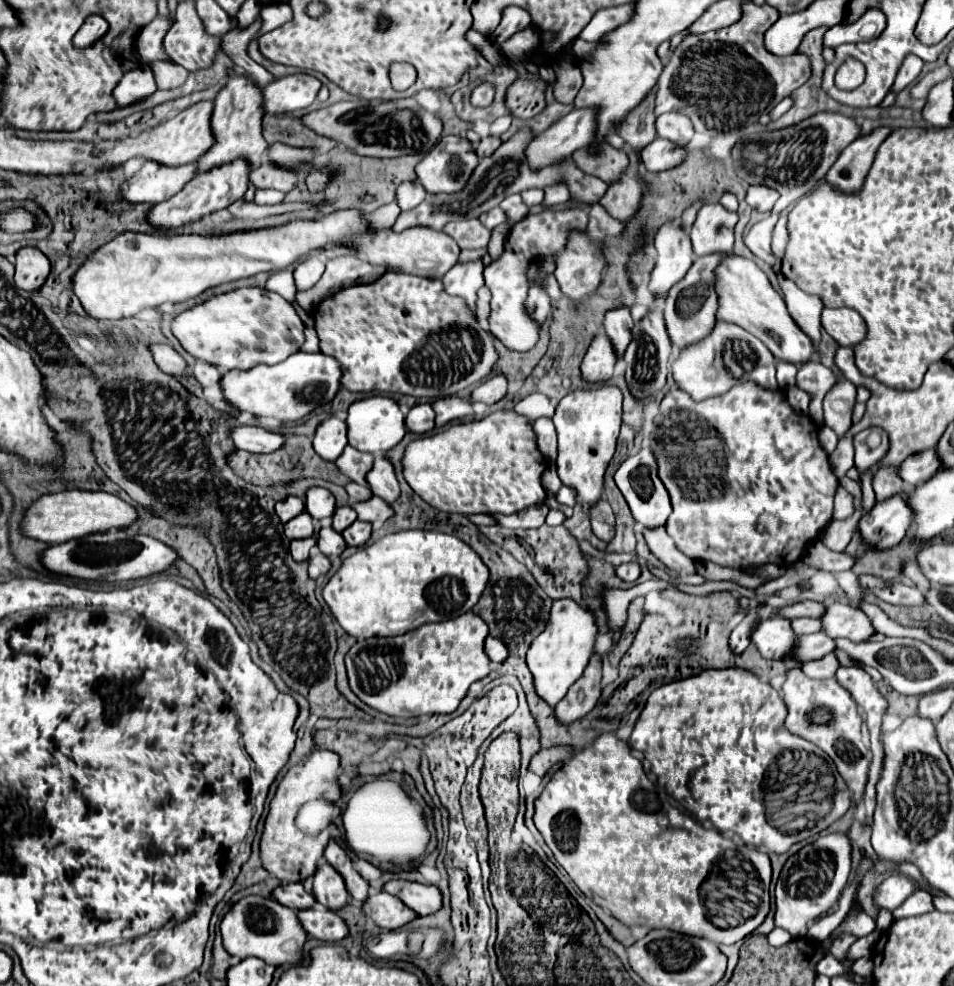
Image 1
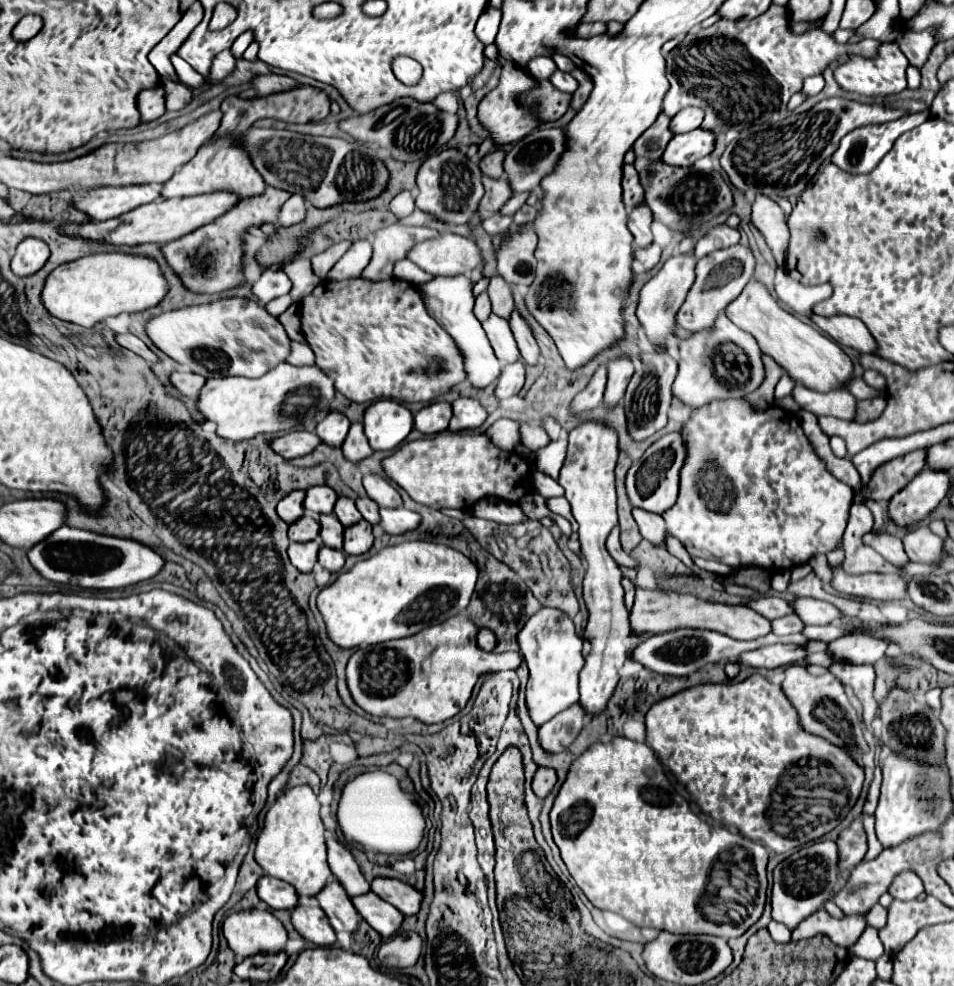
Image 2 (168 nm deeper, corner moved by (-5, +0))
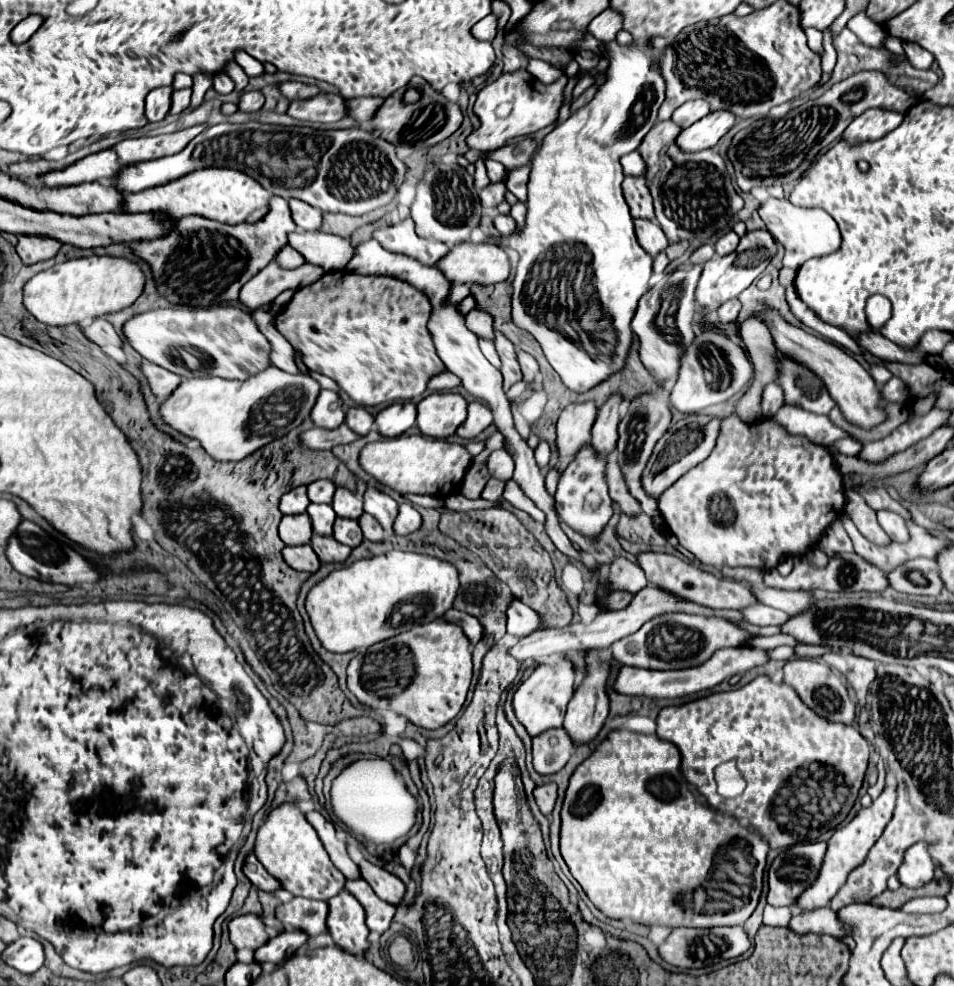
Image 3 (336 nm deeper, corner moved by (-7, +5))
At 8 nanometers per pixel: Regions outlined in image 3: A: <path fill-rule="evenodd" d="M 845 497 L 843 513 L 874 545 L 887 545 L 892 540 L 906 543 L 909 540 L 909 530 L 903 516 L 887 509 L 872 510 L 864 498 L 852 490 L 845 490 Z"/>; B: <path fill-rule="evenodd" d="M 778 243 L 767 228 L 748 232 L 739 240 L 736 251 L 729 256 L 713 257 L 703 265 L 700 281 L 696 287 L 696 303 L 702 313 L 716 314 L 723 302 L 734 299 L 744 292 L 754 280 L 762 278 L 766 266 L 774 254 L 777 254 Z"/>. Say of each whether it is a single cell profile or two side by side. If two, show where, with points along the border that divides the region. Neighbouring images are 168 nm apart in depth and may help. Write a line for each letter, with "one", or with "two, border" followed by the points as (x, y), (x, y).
A: two, border (876, 511), (874, 518), (878, 526), (891, 540)
B: one

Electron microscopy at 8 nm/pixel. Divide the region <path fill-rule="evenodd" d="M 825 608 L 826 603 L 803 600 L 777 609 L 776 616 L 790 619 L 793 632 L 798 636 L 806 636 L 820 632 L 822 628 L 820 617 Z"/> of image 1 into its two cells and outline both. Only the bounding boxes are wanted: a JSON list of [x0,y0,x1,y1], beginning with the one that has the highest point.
[[776,601,826,619],[791,618,822,636]]

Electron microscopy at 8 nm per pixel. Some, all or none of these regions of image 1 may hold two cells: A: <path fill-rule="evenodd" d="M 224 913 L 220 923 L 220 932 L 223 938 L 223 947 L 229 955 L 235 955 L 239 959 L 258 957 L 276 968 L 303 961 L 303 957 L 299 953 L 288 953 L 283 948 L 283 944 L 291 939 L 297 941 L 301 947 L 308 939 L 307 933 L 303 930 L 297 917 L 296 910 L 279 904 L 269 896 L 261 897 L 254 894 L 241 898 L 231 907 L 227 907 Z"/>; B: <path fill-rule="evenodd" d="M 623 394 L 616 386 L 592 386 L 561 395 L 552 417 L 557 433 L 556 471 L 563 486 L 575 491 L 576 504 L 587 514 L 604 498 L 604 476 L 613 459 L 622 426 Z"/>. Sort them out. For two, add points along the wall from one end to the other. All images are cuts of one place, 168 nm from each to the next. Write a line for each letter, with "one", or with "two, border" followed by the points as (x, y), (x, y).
A: one
B: one

